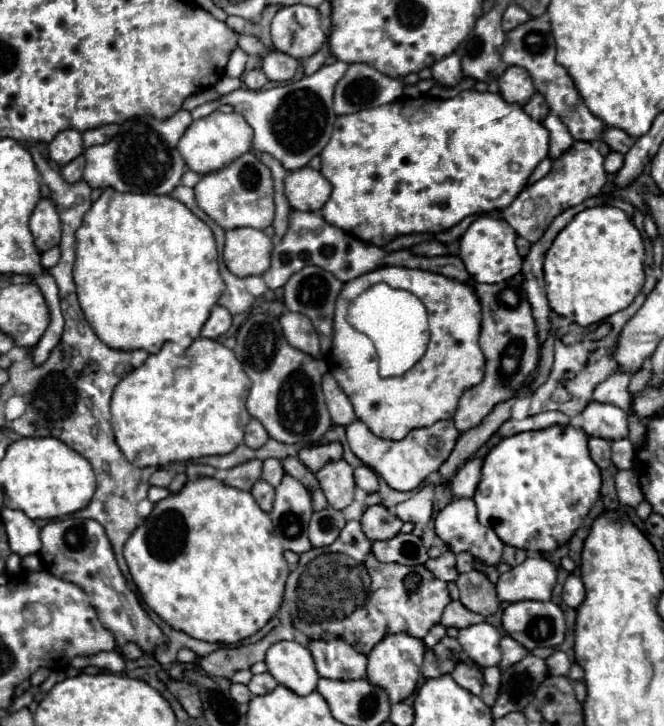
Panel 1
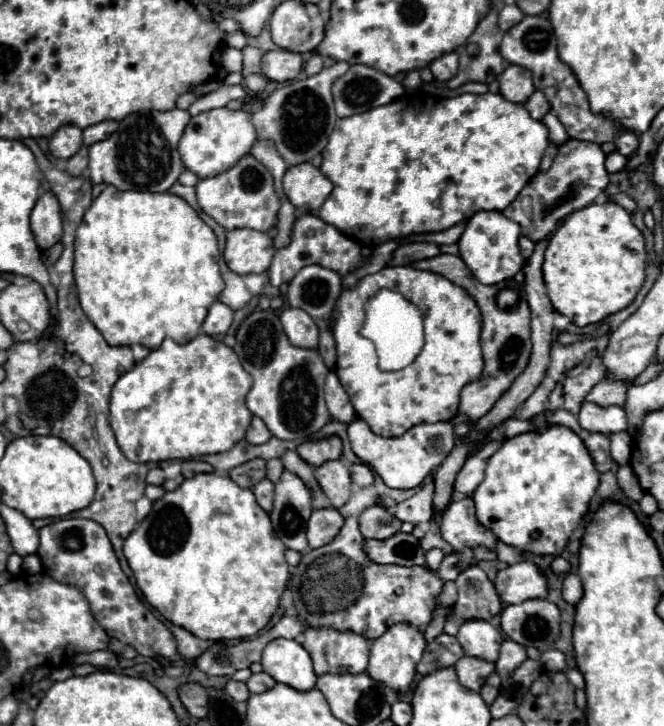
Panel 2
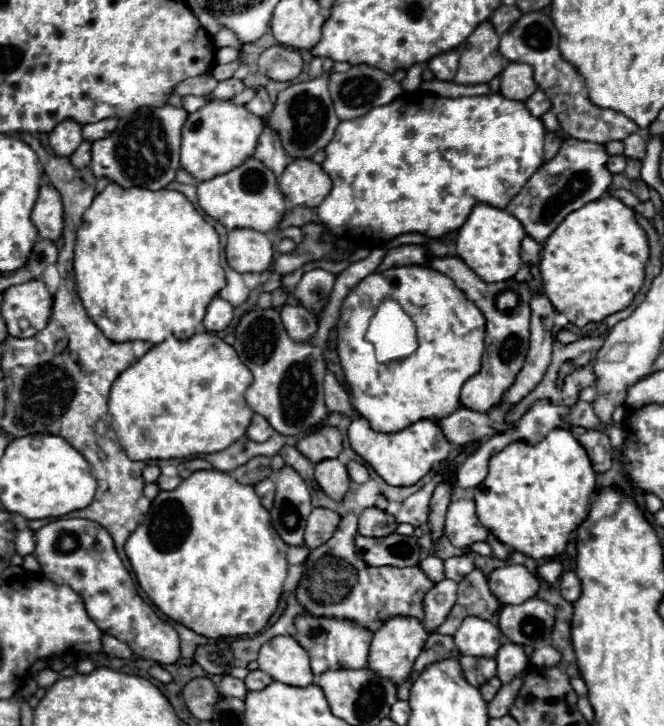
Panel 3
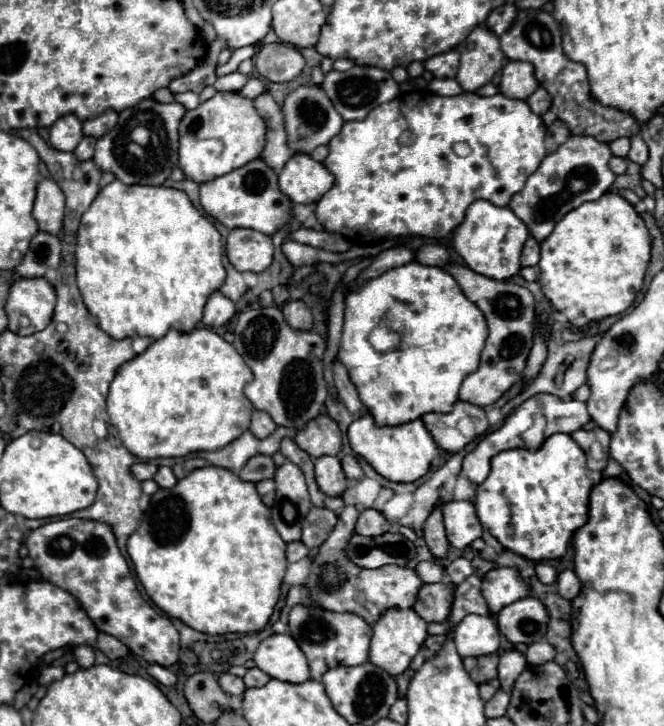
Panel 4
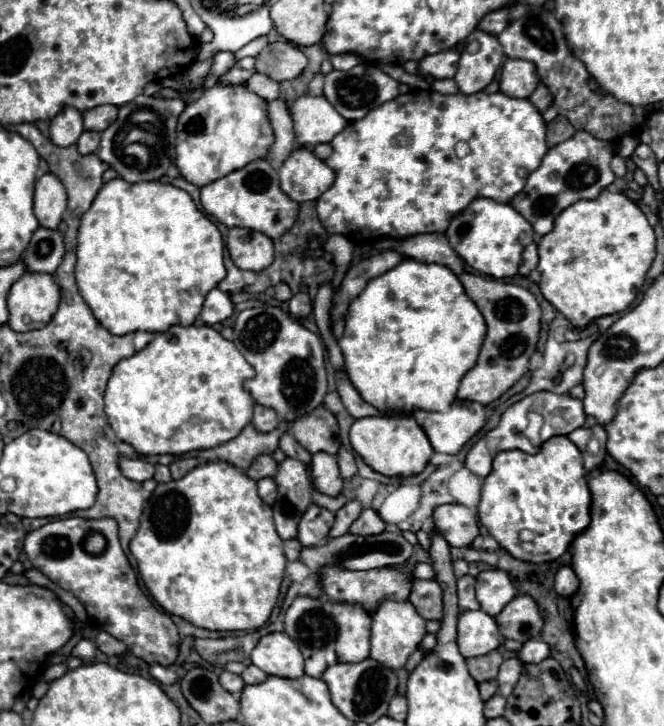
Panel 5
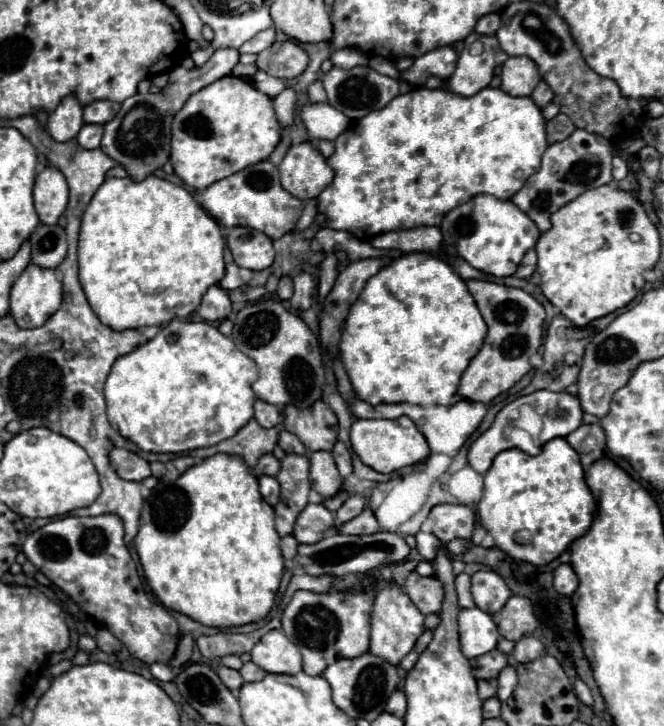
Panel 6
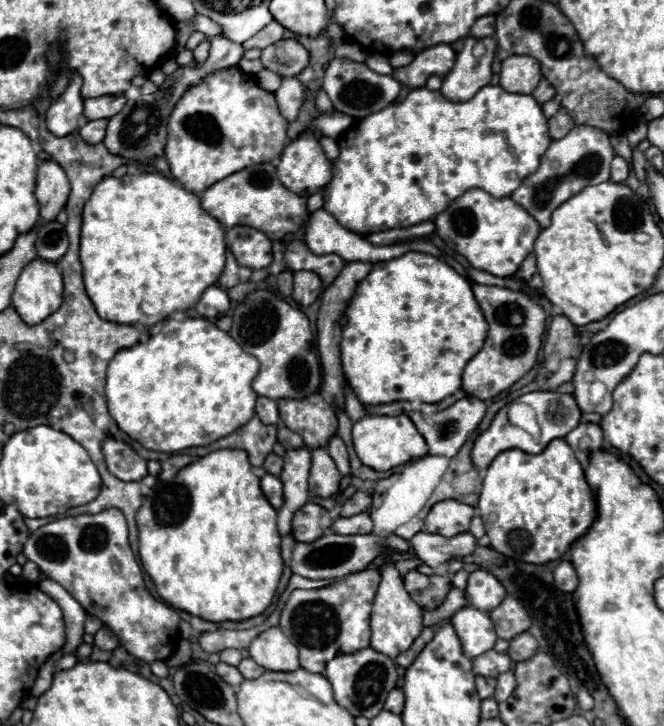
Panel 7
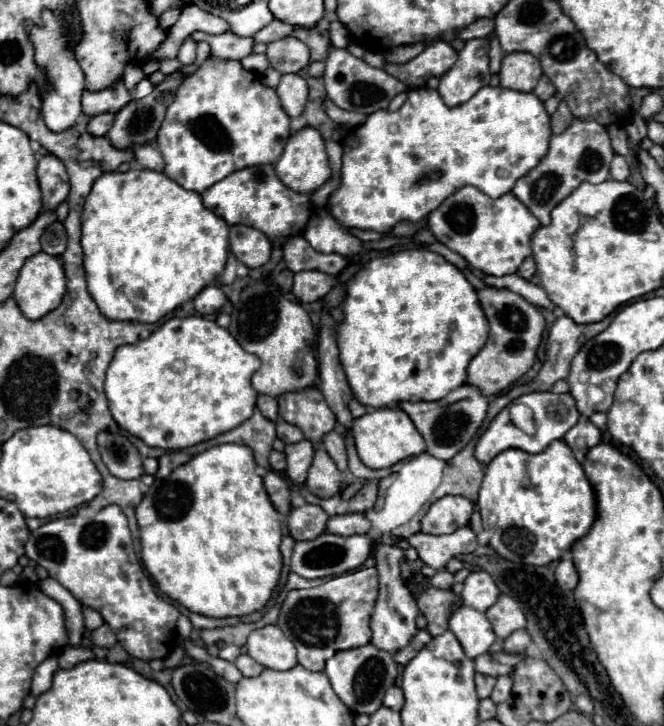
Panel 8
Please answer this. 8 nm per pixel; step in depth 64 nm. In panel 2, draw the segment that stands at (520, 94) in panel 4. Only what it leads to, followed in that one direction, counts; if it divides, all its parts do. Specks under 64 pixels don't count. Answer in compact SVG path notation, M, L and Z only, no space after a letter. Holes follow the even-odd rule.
M508 66L500 76L500 94L516 104L524 104L532 94L534 94L534 84L532 84L532 74L530 70L524 70L522 66Z

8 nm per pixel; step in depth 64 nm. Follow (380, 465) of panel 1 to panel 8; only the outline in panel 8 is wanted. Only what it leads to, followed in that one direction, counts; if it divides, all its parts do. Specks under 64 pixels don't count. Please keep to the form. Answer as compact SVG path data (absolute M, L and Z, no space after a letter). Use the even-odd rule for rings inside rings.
M380 408L364 414L362 418L356 418L352 424L352 434L354 434L360 460L374 470L390 468L400 460L426 452L424 438L408 418L408 414L404 414L404 410L398 410L398 408Z

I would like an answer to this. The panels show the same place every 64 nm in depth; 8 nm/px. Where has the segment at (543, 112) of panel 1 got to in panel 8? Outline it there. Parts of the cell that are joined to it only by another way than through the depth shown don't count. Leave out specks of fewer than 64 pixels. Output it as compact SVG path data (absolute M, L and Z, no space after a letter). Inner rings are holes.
M542 76L542 78L540 78L540 82L538 82L538 86L534 88L534 94L544 102L544 100L548 100L550 96L554 96L554 94L556 94L556 88L552 86L552 82L548 82L548 78L546 78L546 76Z

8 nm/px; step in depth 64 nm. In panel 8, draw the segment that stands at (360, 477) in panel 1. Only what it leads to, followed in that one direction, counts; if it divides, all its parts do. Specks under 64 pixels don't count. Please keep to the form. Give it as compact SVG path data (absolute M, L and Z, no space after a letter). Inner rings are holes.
M328 432L322 440L322 446L326 448L326 452L330 454L330 458L336 462L338 470L344 472L348 470L348 460L346 460L346 446L344 446L344 438L338 432Z

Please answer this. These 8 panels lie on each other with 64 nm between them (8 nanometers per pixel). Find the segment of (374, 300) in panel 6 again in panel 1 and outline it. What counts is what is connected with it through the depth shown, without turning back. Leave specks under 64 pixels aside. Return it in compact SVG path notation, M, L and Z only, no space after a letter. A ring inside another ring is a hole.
M382 266L374 272L362 274L344 284L336 298L334 312L334 338L328 356L330 374L336 378L340 390L350 398L358 420L362 420L376 436L386 440L400 440L414 428L432 426L438 420L450 420L456 412L456 404L464 390L478 386L484 378L484 354L478 346L482 306L474 286L458 282L454 278L428 272L410 270L400 266ZM386 282L392 288L402 288L416 294L430 318L430 344L424 358L412 366L400 378L382 380L378 374L378 358L372 340L358 332L346 320L346 308L356 294L362 294L368 286Z

